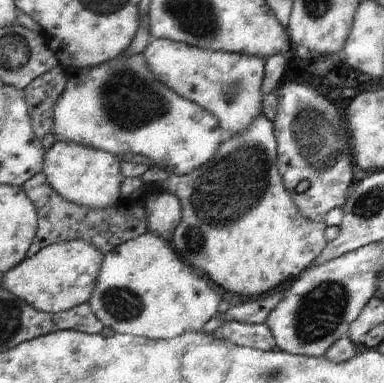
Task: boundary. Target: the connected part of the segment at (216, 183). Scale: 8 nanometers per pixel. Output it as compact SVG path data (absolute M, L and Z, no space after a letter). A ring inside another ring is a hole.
M261 112L246 130L237 135L225 136L211 161L190 174L175 175L153 166L143 175L145 182L159 184L179 200L182 218L169 239L178 256L187 265L207 272L222 292L263 296L285 280L295 279L313 266L328 244L324 236L326 224L305 217L285 188L276 166L277 148L273 124Z

